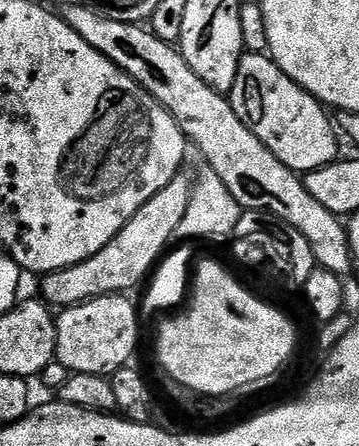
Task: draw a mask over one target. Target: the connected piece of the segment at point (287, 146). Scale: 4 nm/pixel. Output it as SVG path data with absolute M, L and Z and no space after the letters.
M267 54L242 55L228 100L240 121L294 173L305 175L339 160L339 134L325 106L295 83Z

